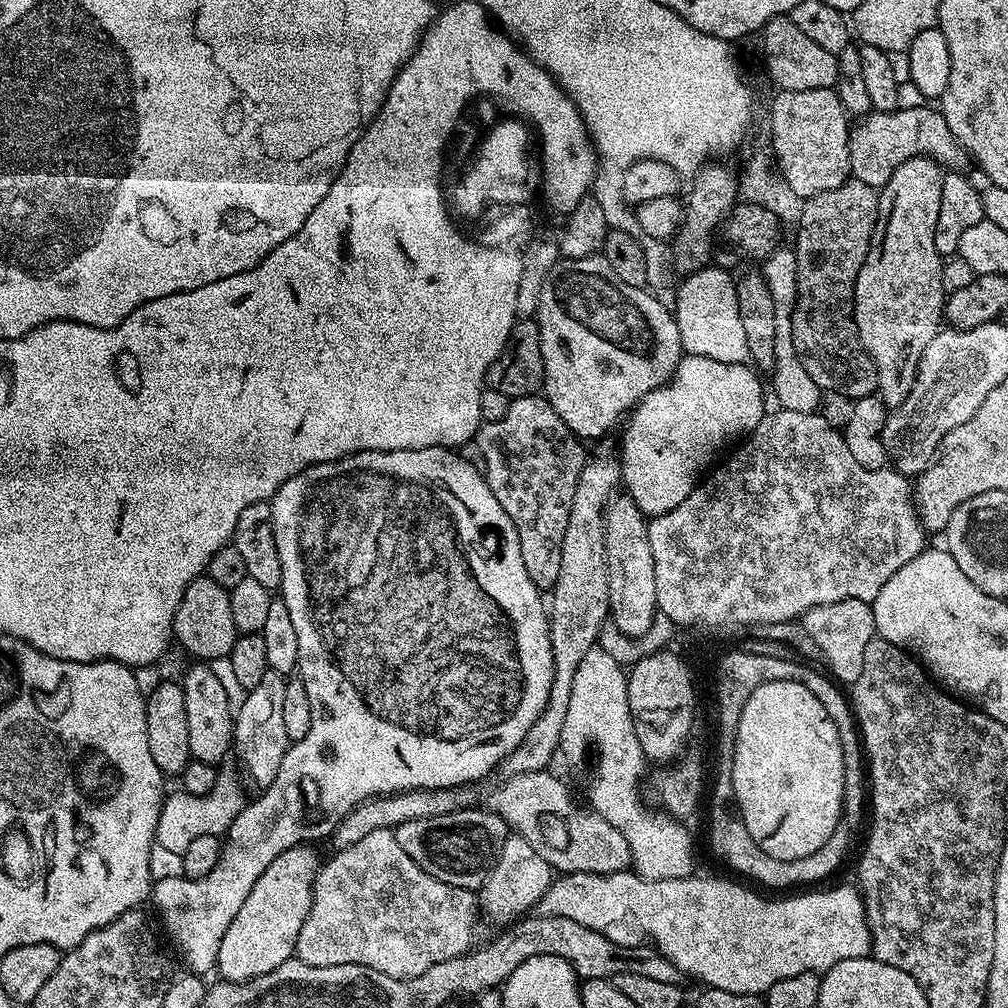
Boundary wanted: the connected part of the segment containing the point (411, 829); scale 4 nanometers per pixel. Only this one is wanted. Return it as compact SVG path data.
M478 807L462 808L438 818L402 822L402 826L394 830L398 846L402 846L402 850L406 850L406 854L426 870L426 874L438 878L438 882L478 890L498 862L498 854L510 835L510 829L501 816Z

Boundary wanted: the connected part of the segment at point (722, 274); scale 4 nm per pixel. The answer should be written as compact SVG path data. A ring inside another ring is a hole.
M705 266L683 277L674 293L674 315L678 322L678 334L687 355L702 355L717 362L747 365L750 346L738 315L736 280L724 268Z

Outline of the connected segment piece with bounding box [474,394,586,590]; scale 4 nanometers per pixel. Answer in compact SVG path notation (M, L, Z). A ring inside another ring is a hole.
M540 394L509 399L506 414L502 415L498 421L481 423L480 429L477 430L474 437L474 443L478 446L478 450L482 450L482 462L484 463L482 471L484 481L490 486L490 494L494 494L494 498L498 498L498 506L502 506L502 510L506 510L506 514L510 514L510 522L514 522L514 530L518 530L518 546L522 550L522 562L526 562L526 574L530 574L530 582L534 582L541 590L552 589L556 585L558 566L562 562L562 538L566 534L566 521L570 518L570 502L574 502L574 486L578 486L578 474L582 474L586 461L585 445L580 437L575 436L568 429L566 422L562 422L562 418L558 418L554 406L550 406L550 402Z

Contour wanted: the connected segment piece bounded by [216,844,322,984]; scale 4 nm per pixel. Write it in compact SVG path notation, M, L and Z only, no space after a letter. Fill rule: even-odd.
M299 844L274 858L266 870L262 870L262 878L254 882L254 890L246 894L246 902L242 902L242 910L238 910L234 922L226 926L226 934L222 938L222 946L218 946L216 972L221 981L230 984L241 984L244 980L253 980L262 974L270 974L282 962L293 959L298 942L298 934L302 934L302 922L306 922L306 914L310 914L312 905L312 887L316 874L320 871L322 856L315 852L315 847Z

